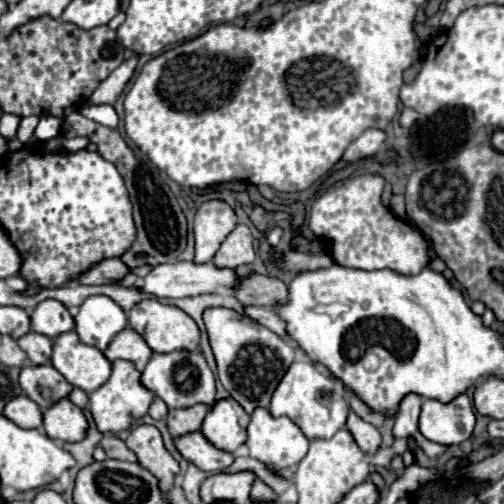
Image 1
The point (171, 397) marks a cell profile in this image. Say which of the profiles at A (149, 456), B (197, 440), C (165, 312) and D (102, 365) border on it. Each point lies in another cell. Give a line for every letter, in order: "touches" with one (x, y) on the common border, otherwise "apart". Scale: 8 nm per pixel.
A: apart
B: apart
C: touches (175, 350)
D: apart

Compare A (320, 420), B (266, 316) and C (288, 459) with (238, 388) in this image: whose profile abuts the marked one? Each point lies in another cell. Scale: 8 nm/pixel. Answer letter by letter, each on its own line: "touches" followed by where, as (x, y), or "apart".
A: touches (281, 379)
B: touches (264, 326)
C: touches (256, 407)

